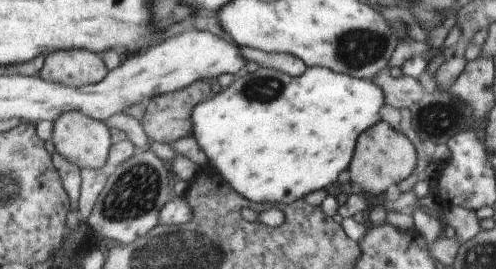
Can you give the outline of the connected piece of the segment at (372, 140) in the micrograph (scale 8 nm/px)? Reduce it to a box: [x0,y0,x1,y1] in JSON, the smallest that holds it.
[348,120,416,197]

